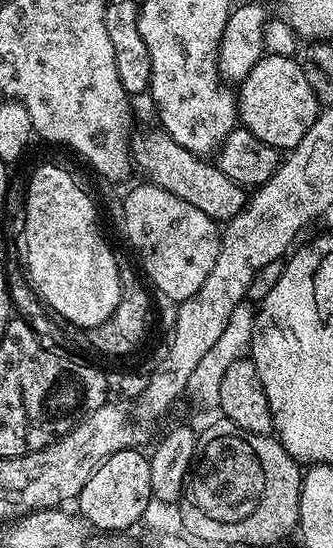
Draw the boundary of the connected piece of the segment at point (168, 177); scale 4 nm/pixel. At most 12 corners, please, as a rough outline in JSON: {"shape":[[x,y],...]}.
{"shape":[[160,128],[132,135],[131,162],[152,185],[218,224],[246,187]]}

